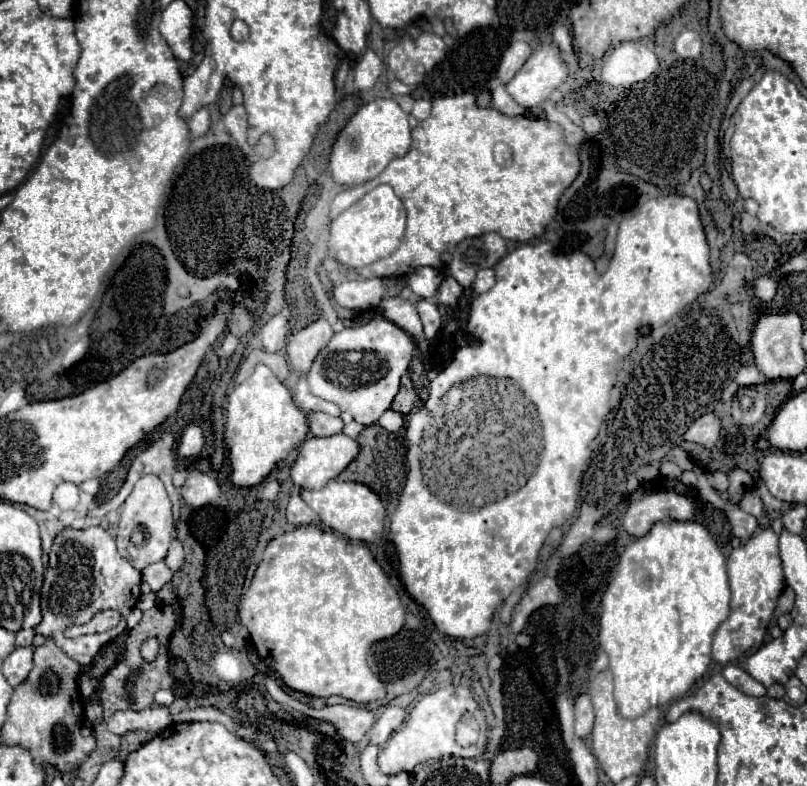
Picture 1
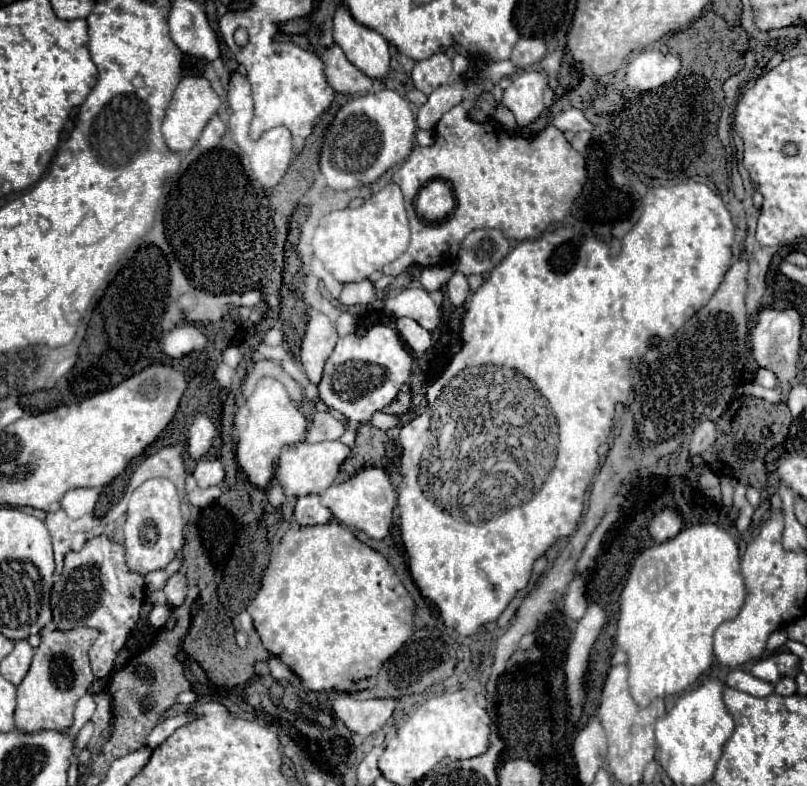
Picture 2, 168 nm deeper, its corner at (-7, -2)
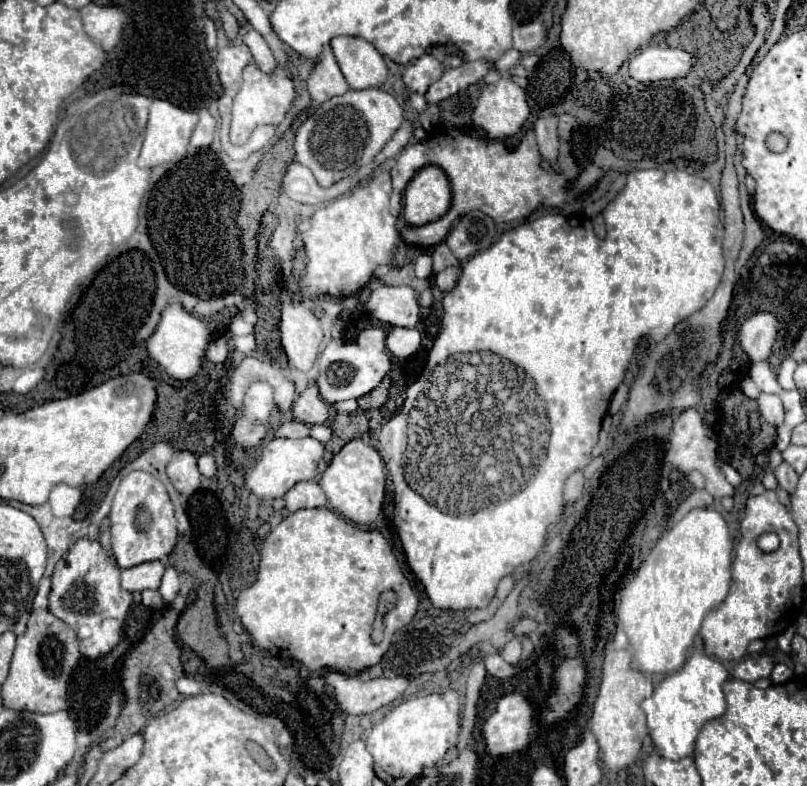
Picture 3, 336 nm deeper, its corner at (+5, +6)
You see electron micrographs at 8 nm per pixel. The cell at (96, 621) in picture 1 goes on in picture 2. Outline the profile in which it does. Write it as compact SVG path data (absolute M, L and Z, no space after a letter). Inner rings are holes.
M72 628L72 630L40 630L40 646L34 650L34 658L28 674L18 686L16 700L16 730L32 732L38 730L64 730L72 722L72 714L76 702L86 694L94 674L90 670L88 650L98 636L96 630L90 628Z

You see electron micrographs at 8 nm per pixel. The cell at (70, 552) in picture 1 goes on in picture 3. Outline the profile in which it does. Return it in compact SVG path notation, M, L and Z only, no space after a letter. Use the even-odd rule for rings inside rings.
M80 538L56 564L52 574L52 590L48 594L48 610L64 620L78 636L80 652L86 658L108 654L122 634L122 624L132 604L132 594L120 586L120 568L98 540Z

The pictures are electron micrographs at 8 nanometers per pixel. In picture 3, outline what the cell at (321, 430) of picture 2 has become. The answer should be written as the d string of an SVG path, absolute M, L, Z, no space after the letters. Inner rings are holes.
M286 422L282 424L274 436L282 436L282 438L306 438L310 434L310 424L304 424L304 422Z

